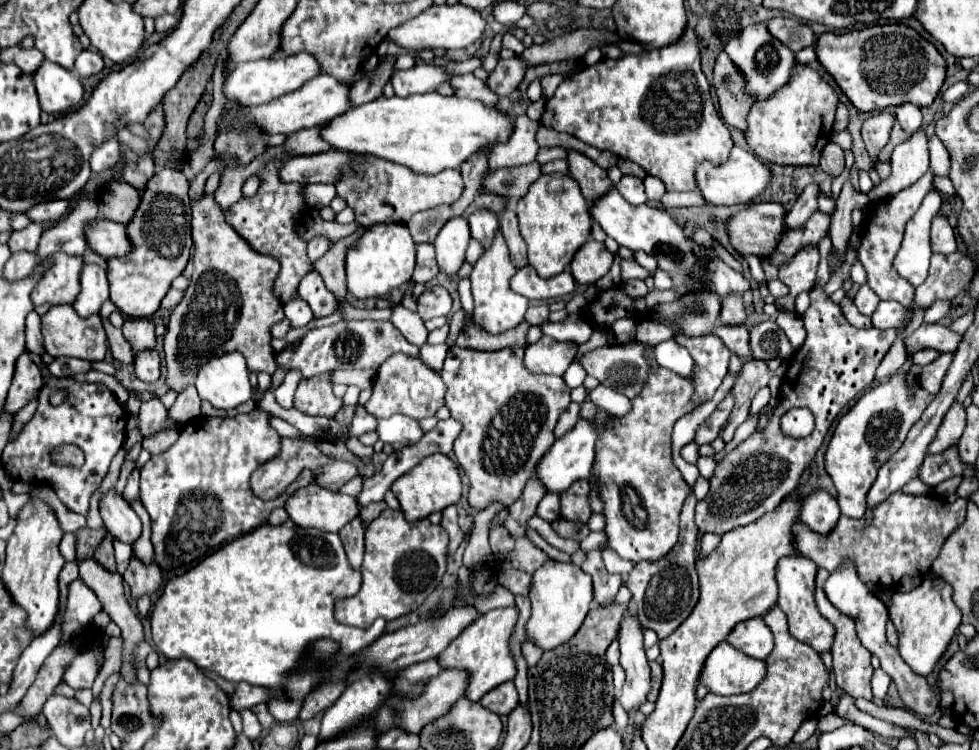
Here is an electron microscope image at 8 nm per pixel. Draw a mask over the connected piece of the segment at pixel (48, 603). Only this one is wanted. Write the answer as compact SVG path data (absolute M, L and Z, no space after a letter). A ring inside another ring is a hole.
M28 500L28 504L18 514L18 524L14 534L8 540L6 548L6 566L2 572L2 582L16 606L26 612L24 628L34 636L42 636L56 622L60 610L60 590L58 590L58 572L64 564L64 558L58 552L62 530L52 508L42 500Z

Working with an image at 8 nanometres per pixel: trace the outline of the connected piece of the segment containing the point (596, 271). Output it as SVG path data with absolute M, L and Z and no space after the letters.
M588 240L572 258L570 272L578 284L592 284L600 280L612 266L614 256L606 250L604 242Z

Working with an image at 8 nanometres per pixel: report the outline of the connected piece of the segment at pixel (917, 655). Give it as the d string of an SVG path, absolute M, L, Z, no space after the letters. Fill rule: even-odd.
M926 578L918 588L910 592L894 592L890 600L886 600L888 616L898 632L898 652L902 660L912 668L918 676L928 676L948 650L960 622L962 614L958 606L952 602L950 586L940 582L940 578Z

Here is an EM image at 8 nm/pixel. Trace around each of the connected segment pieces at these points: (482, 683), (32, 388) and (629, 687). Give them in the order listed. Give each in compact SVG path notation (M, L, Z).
M516 608L490 610L490 612L482 614L480 618L476 618L476 622L472 622L472 626L468 626L468 630L464 630L464 634L460 634L460 638L456 638L438 656L438 664L444 670L446 668L460 668L460 670L468 672L468 686L466 686L468 700L480 702L480 698L486 692L490 692L492 688L496 688L508 680L514 680L516 666L514 666L514 658L508 650L508 638L512 634L516 618L518 618Z
M28 352L20 354L20 358L16 360L16 370L14 370L12 386L8 390L8 400L6 400L4 410L18 412L32 398L32 394L38 392L40 388L42 388L40 368L34 364Z
M634 616L624 618L620 624L620 666L626 670L626 684L618 696L622 708L638 712L650 692L650 666L644 656L640 624Z

